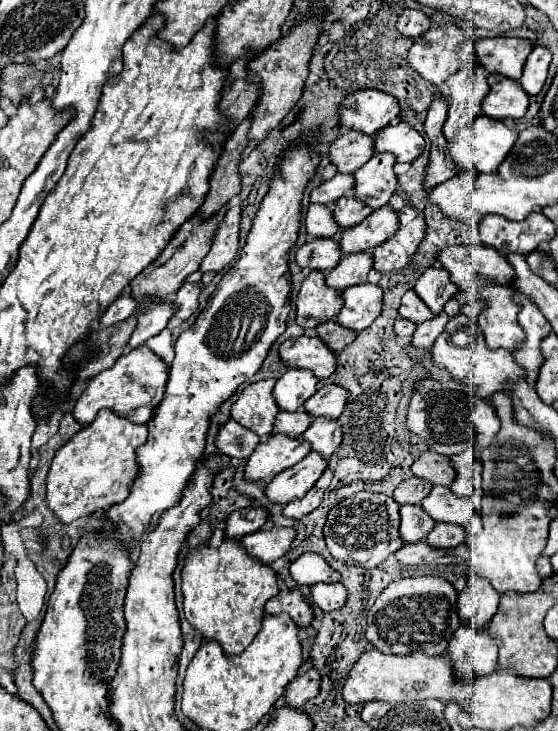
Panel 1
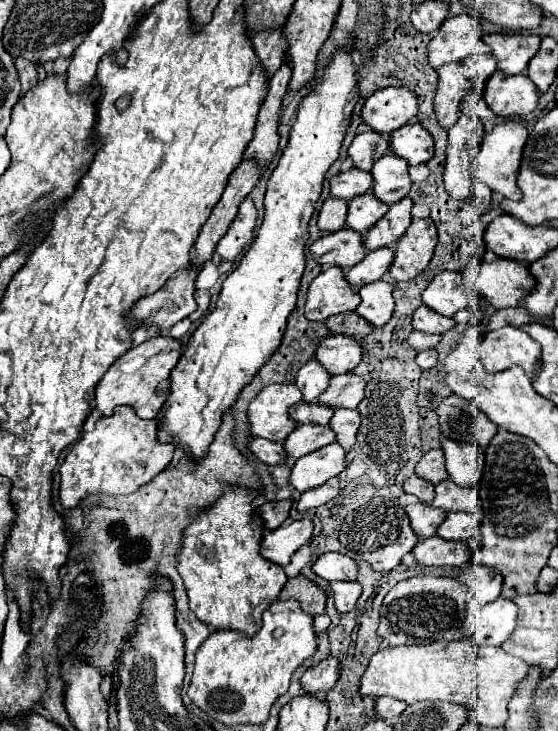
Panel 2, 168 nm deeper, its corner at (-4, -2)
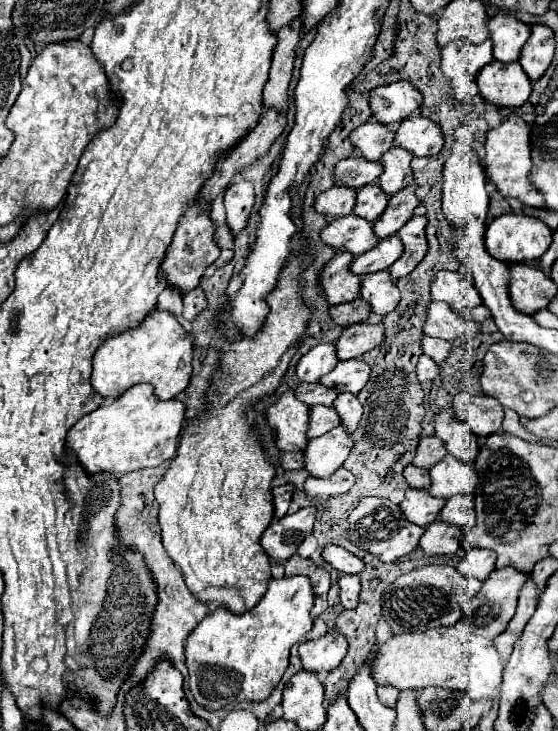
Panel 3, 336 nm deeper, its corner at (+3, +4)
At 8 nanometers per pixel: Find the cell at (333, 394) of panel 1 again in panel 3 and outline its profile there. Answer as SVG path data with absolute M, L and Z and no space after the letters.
M361 359L339 361L333 371L329 371L327 375L323 375L319 379L319 383L325 385L325 387L329 387L329 389L337 389L339 393L341 391L359 393L361 387L367 383L369 373L371 373L369 365L363 363Z

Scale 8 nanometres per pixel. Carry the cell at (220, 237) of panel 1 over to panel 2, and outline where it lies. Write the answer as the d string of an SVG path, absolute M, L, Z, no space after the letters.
M246 197L240 205L240 213L232 221L232 225L228 227L226 235L218 241L216 253L222 259L234 261L240 255L240 251L244 251L248 241L252 239L254 227L256 227L256 207L254 207L252 199Z

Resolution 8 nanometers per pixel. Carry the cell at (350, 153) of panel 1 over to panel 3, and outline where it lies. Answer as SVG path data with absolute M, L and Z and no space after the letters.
M367 121L361 127L353 129L349 135L351 145L359 149L367 161L379 161L379 157L393 147L393 137L395 133L377 121Z

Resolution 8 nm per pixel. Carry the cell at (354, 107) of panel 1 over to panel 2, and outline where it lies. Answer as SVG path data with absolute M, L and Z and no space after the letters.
M386 87L366 99L362 119L376 133L392 133L418 113L416 93L406 87Z

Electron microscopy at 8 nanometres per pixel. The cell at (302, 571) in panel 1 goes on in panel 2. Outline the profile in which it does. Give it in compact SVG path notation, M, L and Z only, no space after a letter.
M342 553L320 555L312 565L312 569L318 577L324 577L328 581L356 581L358 577L356 561Z

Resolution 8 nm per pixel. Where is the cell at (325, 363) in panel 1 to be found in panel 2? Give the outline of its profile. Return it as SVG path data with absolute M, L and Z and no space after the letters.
M332 335L324 339L316 349L316 359L332 375L350 373L364 357L362 341L346 335Z

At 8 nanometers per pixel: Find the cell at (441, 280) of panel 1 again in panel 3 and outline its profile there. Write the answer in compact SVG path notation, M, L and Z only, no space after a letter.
M439 271L435 275L431 283L431 301L443 301L457 313L481 305L473 277L469 273L461 275L459 271Z

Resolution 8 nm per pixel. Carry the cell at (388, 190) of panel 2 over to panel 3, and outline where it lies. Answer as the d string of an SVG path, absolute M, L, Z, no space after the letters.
M391 147L379 163L383 163L383 173L377 179L377 185L387 193L393 195L407 187L413 181L413 171L409 167L413 155L407 149L401 147Z

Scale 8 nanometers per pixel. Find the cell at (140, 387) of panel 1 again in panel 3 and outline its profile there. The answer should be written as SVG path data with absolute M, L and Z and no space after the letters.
M149 313L145 321L131 331L107 339L93 357L93 389L105 399L117 399L127 389L139 383L149 383L155 389L155 397L161 401L173 399L189 385L191 379L191 355L193 339L169 313Z

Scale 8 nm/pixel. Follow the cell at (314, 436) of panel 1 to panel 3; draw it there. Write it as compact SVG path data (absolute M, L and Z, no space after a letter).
M339 393L337 399L333 401L333 407L335 407L335 411L341 417L341 425L351 435L357 429L357 423L359 423L359 419L363 415L363 407L361 407L357 395L353 395L353 393Z

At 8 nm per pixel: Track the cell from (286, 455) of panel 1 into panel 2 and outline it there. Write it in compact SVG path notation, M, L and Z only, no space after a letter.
M308 423L308 425L300 425L296 427L284 447L286 453L290 455L290 459L300 459L302 455L308 455L324 445L330 445L336 441L336 433L328 427L328 425L316 425L316 423Z

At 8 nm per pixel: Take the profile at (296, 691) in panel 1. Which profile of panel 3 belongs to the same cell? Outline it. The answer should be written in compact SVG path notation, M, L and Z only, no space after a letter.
M329 631L327 635L301 643L299 657L305 671L313 673L329 673L333 671L347 651L347 639L339 631Z

